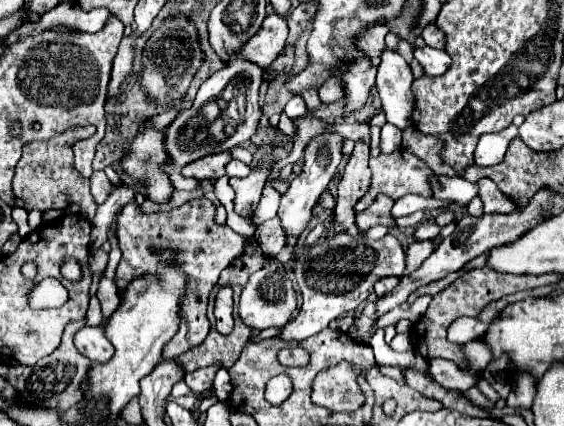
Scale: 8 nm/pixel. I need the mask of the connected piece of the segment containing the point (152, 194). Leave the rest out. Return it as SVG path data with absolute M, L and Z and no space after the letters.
M152 129L138 133L130 143L128 153L130 155L122 161L122 169L134 179L136 185L146 187L146 195L152 201L168 201L174 187L168 175L158 169L162 161L168 161L164 153L164 135Z

